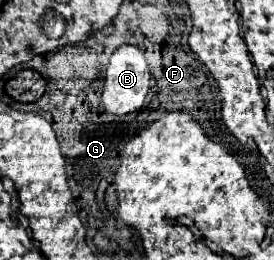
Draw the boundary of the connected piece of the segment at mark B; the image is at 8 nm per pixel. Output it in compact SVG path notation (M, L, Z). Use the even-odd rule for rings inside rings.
M123 44L109 60L101 104L109 114L129 114L143 106L151 74L143 52L137 46Z

